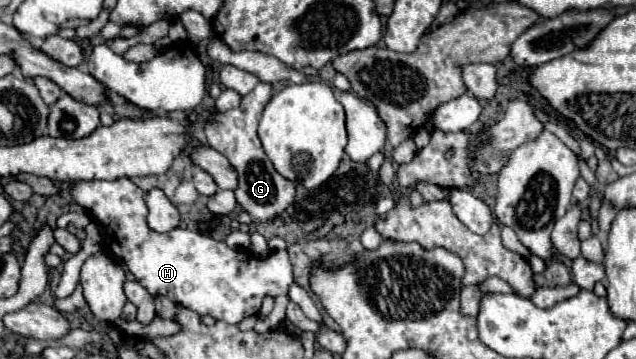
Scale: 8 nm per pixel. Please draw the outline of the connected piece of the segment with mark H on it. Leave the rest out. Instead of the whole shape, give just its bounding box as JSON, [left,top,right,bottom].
[71,178,293,324]

